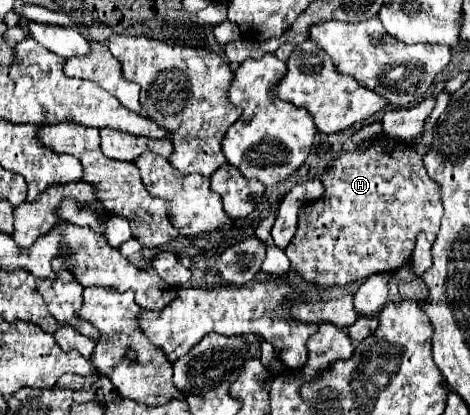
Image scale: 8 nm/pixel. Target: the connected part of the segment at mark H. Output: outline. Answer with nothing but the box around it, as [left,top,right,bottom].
[286,135,442,289]

